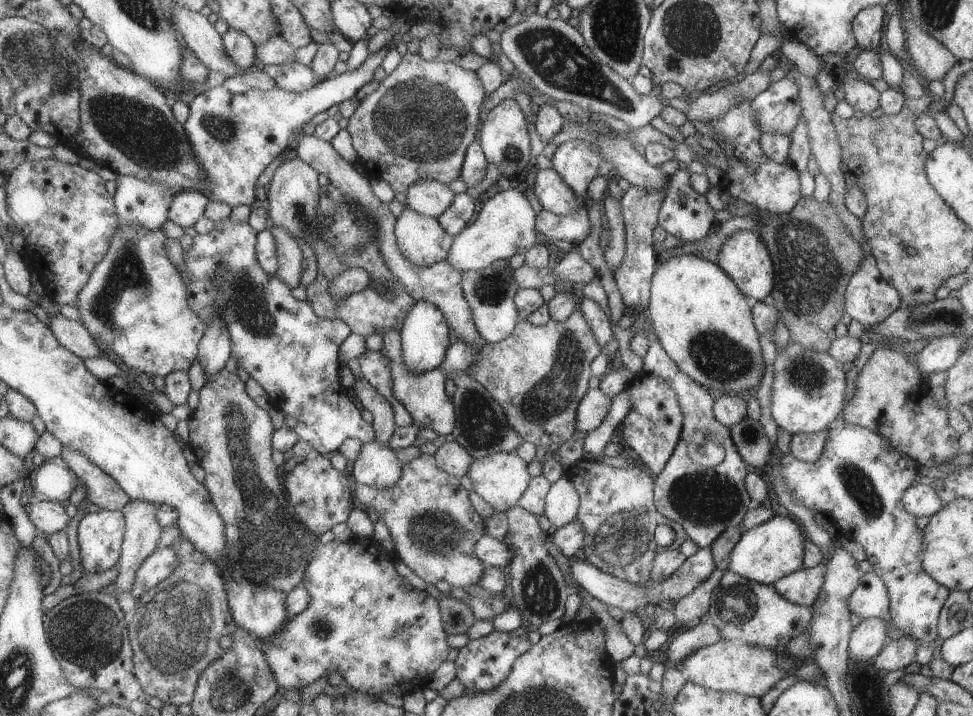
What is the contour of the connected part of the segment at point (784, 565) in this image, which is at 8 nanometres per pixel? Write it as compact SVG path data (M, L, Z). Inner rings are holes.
M775 514L768 522L744 530L730 555L729 570L760 584L773 585L783 576L803 567L806 539L796 519Z

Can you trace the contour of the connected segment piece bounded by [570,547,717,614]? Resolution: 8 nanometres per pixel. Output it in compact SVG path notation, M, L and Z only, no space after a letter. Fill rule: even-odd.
M711 547L698 548L697 552L688 557L686 562L674 572L672 576L669 576L663 581L653 581L650 579L643 585L629 583L628 581L622 581L618 577L602 572L599 568L596 568L593 564L588 561L579 561L572 559L570 563L570 572L572 578L577 584L582 586L590 596L595 599L606 603L607 605L618 607L624 612L635 612L638 614L639 611L644 613L644 609L648 604L656 605L674 605L681 598L688 596L700 583L703 583L707 578L717 569L716 563L713 559L713 552Z

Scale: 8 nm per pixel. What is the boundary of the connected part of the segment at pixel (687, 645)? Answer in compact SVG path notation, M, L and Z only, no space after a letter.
M702 622L686 632L683 631L671 640L667 650L668 664L679 667L692 653L716 644L721 639L720 631L713 622Z

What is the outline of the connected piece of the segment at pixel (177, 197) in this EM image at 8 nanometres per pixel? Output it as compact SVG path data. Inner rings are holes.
M183 189L174 195L171 200L171 207L169 208L169 227L180 226L183 229L188 226L194 226L202 216L205 216L206 205L210 202L206 195L190 189Z

